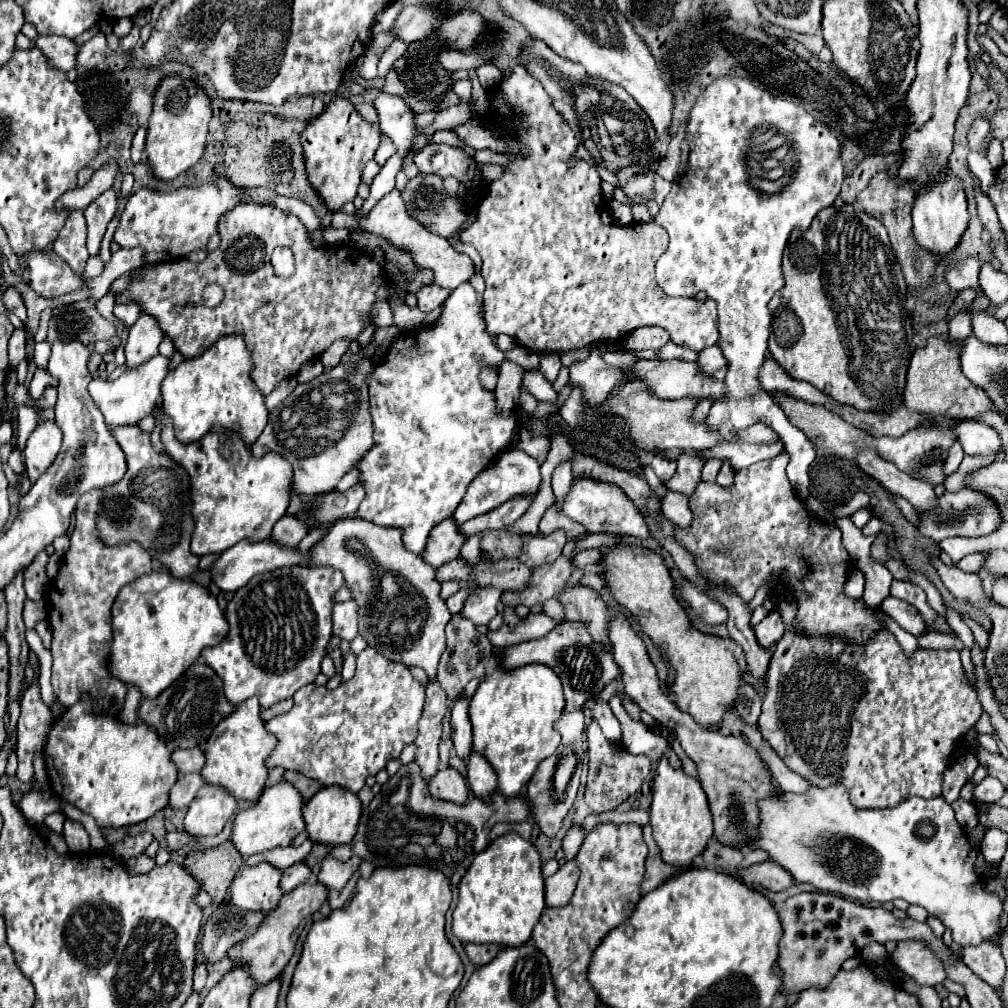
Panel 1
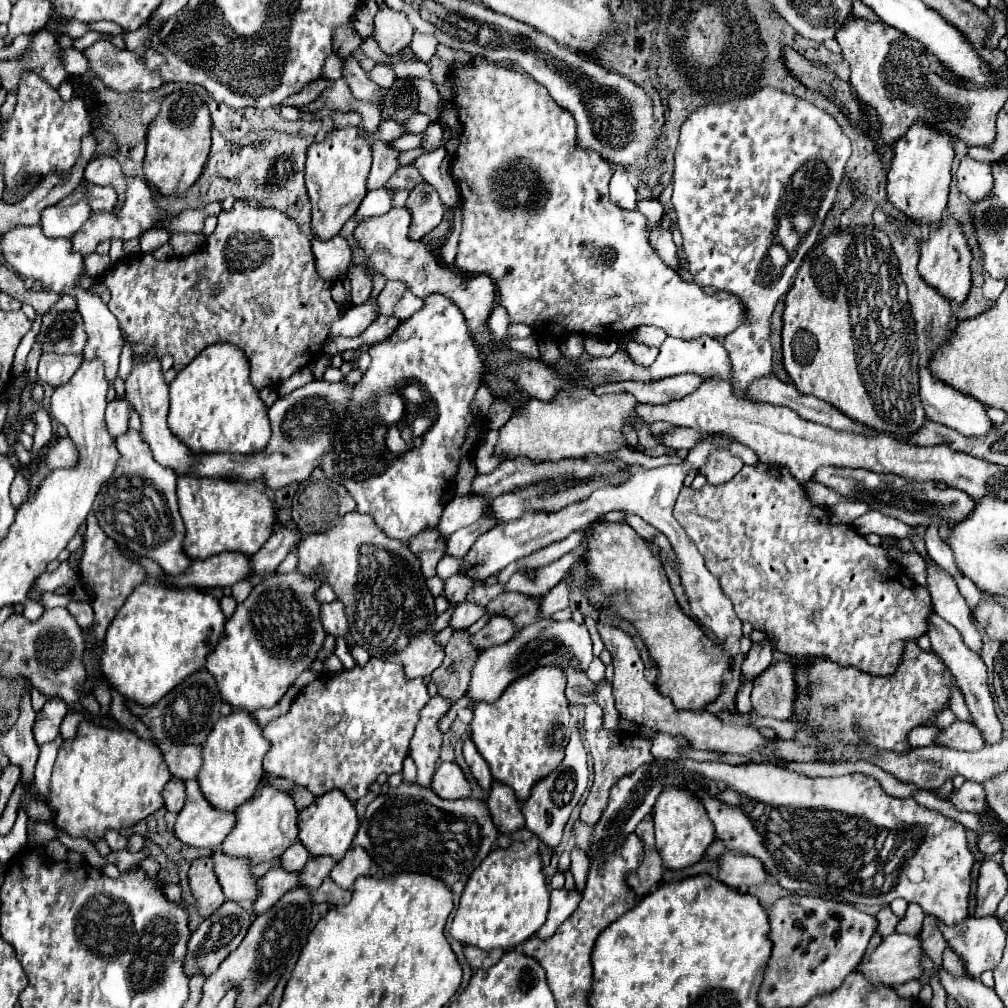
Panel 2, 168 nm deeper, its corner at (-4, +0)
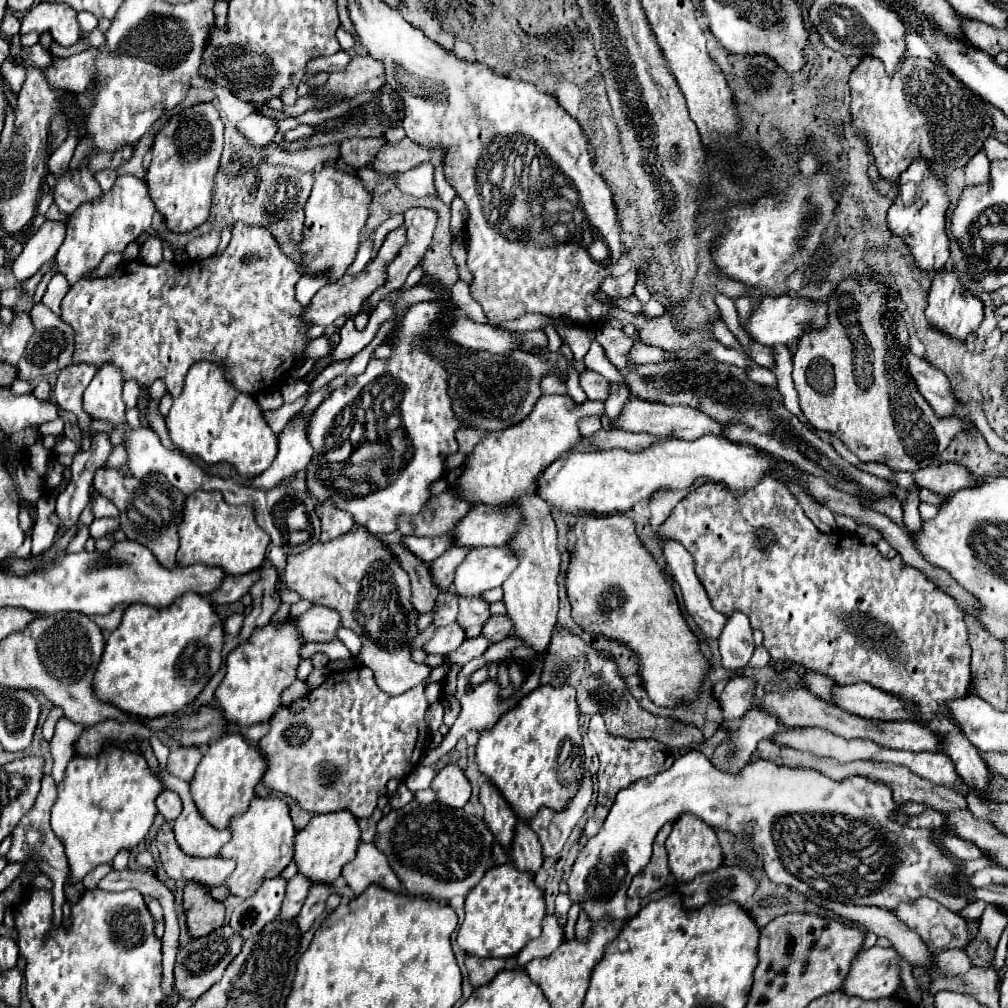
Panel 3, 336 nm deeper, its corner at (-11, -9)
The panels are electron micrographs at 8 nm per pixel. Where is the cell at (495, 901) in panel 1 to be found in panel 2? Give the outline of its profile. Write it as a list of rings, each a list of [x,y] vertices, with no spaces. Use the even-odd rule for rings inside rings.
[[[514,842],[510,848],[492,850],[472,872],[452,920],[450,934],[462,944],[472,944],[482,950],[510,950],[538,932],[546,922],[548,906],[550,890],[542,874],[540,856],[528,852],[524,842]]]

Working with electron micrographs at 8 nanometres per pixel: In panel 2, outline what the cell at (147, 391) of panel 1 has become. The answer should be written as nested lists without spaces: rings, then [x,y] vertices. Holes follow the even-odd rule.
[[[116,396],[114,400],[108,402],[108,408],[106,408],[106,426],[108,426],[108,432],[114,438],[128,430],[130,410],[132,410],[132,404],[128,404],[126,396],[122,396],[122,398]]]

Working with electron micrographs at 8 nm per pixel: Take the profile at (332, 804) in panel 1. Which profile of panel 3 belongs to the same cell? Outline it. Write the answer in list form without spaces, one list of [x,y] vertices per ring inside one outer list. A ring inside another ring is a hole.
[[[327,813],[327,815],[313,815],[305,829],[297,831],[295,835],[295,865],[303,877],[313,883],[333,883],[345,863],[355,857],[359,845],[359,827],[357,819],[351,813]]]

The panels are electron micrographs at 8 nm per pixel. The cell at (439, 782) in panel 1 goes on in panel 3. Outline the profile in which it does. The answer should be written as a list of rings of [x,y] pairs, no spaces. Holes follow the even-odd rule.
[[[457,765],[443,767],[431,781],[431,789],[437,795],[437,801],[441,801],[443,805],[451,805],[453,809],[465,807],[471,797],[471,785]]]

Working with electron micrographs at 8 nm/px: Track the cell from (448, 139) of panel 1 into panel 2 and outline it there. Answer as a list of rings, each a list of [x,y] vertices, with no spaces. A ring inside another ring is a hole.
[[[406,134],[406,136],[402,136],[402,138],[392,140],[390,144],[392,144],[396,150],[406,152],[406,150],[420,148],[420,146],[422,146],[422,142],[424,142],[424,134]]]

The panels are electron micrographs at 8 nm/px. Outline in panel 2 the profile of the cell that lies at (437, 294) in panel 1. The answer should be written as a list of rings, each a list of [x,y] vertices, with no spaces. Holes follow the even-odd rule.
[[[410,290],[402,296],[402,300],[396,304],[394,308],[394,316],[400,320],[406,320],[408,316],[412,316],[414,312],[418,312],[422,308],[422,300],[418,296],[414,296]]]

